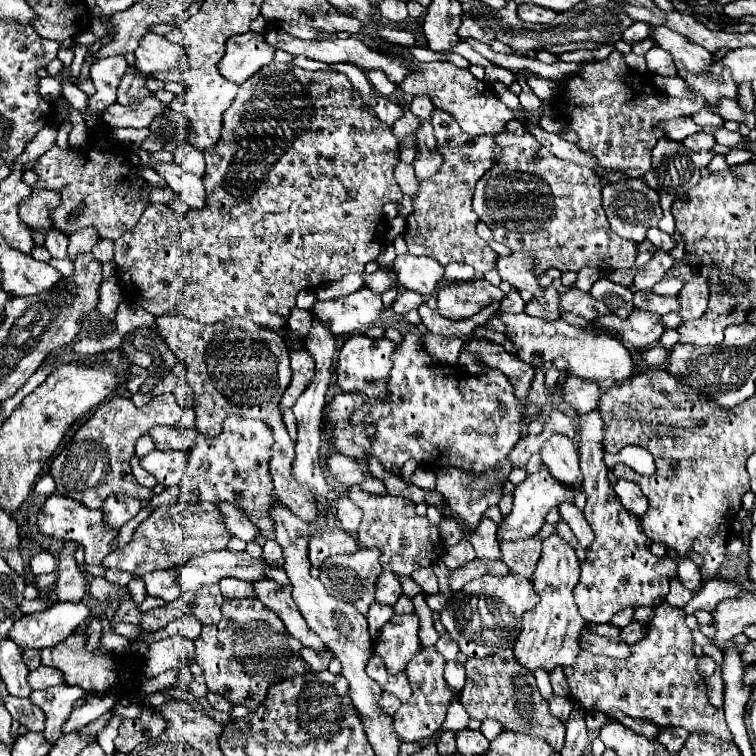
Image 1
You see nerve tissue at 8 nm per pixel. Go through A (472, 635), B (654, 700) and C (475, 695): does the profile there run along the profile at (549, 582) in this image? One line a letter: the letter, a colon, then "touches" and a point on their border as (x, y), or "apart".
A: touches (528, 609)
B: touches (574, 661)
C: touches (519, 662)

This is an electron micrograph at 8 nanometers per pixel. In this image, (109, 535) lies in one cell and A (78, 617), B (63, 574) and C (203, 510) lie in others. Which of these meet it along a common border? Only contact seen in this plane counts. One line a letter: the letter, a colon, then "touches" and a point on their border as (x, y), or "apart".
A: apart
B: touches (71, 540)
C: touches (107, 554)

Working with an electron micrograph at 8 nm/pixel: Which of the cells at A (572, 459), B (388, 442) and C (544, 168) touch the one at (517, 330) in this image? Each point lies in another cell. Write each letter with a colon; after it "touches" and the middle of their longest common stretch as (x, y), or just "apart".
A: apart
B: touches (581, 378)
C: apart

